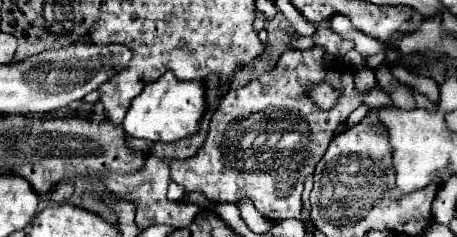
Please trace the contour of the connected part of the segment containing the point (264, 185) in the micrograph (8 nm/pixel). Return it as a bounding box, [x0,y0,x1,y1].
[171,47,361,221]

